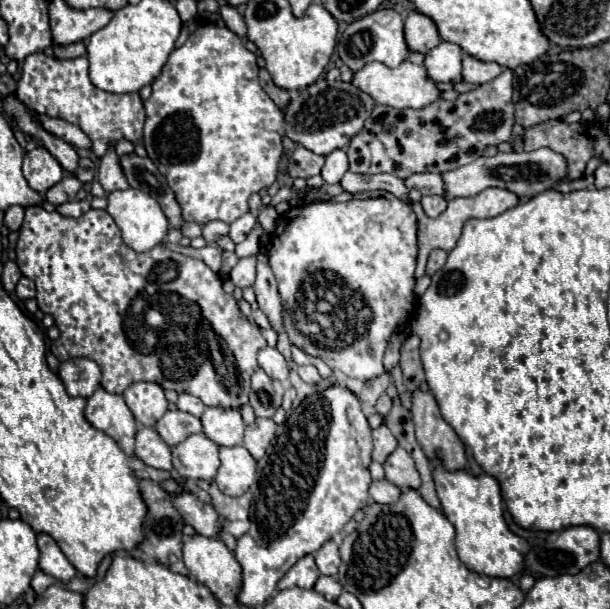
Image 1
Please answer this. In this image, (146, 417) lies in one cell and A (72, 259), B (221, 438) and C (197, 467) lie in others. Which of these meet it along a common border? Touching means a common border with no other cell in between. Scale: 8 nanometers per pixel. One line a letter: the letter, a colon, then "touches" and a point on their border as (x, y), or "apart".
A: touches (144, 381)
B: apart
C: apart

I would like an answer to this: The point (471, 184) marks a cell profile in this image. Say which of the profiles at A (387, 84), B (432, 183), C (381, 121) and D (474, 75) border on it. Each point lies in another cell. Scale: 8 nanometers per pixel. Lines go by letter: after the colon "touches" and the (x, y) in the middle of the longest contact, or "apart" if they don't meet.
A: apart
B: touches (444, 184)
C: touches (461, 165)
D: apart

